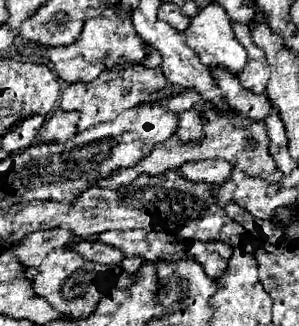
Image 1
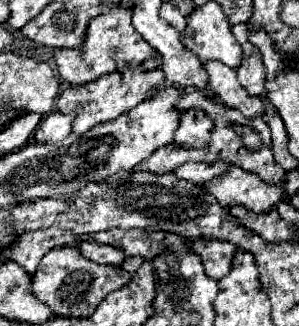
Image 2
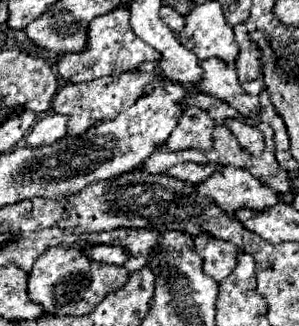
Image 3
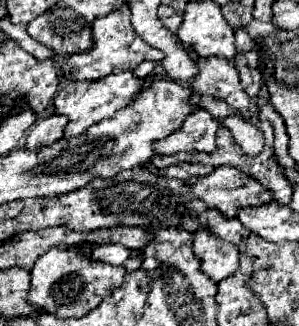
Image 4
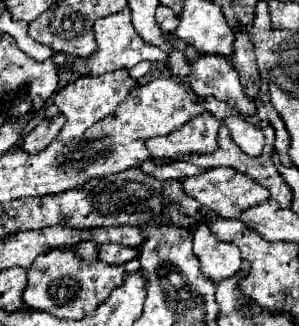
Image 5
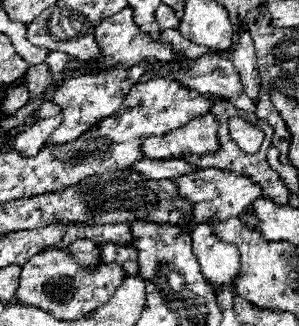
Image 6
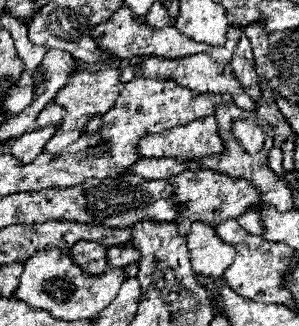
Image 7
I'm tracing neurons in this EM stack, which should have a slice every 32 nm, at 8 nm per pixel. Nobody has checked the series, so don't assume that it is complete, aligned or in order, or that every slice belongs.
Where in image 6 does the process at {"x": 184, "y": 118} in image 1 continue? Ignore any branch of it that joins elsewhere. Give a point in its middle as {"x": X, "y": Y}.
{"x": 200, "y": 136}

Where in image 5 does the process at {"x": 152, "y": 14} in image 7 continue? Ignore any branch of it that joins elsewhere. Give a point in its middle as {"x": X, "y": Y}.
{"x": 165, "y": 16}

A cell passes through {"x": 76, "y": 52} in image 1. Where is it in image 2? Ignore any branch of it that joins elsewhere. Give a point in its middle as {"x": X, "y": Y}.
{"x": 111, "y": 44}

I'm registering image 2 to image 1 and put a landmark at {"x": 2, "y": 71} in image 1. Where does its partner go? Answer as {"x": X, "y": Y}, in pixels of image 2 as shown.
{"x": 3, "y": 71}

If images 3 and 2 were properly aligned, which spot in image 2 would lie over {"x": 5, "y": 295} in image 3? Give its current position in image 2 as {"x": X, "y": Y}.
{"x": 8, "y": 295}

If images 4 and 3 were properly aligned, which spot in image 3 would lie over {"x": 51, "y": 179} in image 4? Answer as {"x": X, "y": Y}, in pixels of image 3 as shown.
{"x": 50, "y": 179}

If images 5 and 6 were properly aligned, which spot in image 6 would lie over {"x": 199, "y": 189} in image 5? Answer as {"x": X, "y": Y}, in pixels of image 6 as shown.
{"x": 198, "y": 189}

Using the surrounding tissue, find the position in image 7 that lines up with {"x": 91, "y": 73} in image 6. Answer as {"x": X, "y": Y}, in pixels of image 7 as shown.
{"x": 89, "y": 73}

